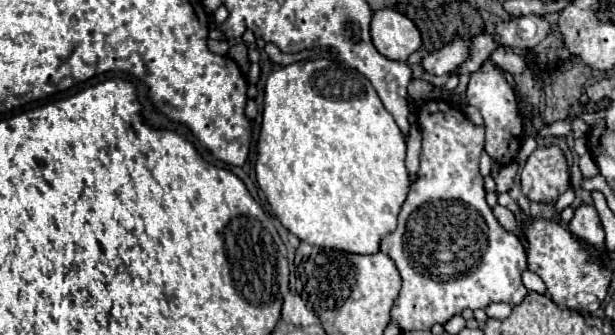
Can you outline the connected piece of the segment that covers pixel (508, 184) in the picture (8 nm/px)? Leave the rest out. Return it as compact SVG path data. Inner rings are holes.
M515 160L509 164L503 164L495 182L497 182L497 192L509 192L515 184L515 179L519 174L519 165Z

